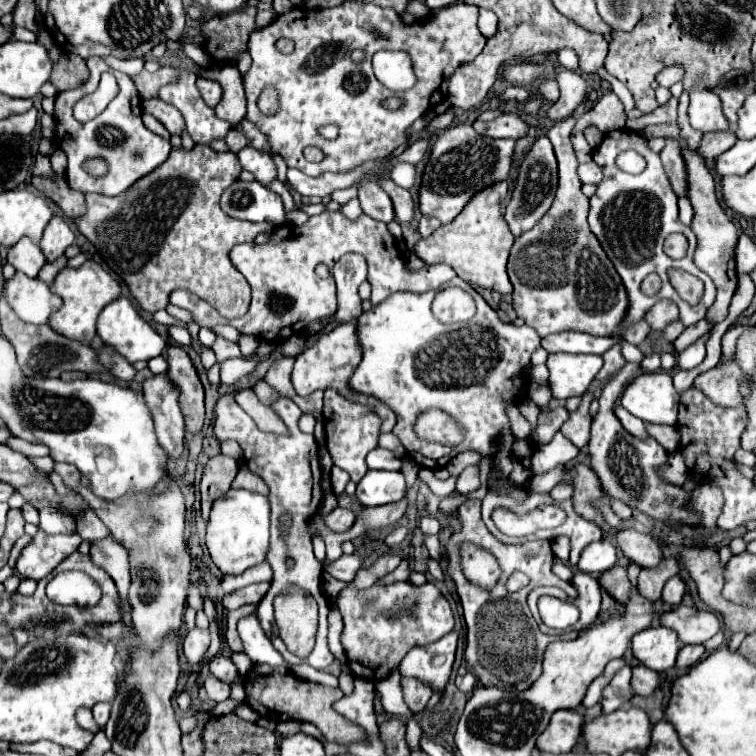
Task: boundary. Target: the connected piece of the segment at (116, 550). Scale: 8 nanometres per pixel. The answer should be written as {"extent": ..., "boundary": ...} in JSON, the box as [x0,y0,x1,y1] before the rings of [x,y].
{"extent":[90,538,134,630],"boundary":[[[106,538],[100,542],[92,544],[90,550],[92,562],[96,562],[100,568],[104,568],[110,578],[116,582],[118,594],[120,594],[120,610],[122,610],[122,624],[126,624],[130,630],[134,628],[132,624],[132,610],[128,604],[128,590],[130,590],[130,554],[128,550],[120,544],[116,544],[116,540]]]}

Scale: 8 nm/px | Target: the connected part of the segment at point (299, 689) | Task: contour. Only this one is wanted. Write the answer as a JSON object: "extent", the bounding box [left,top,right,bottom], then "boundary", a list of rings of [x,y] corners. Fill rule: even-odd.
{"extent":[246,664,366,744],"boundary":[[[264,664],[254,666],[246,680],[246,704],[254,708],[262,718],[272,720],[272,722],[312,722],[324,736],[326,740],[338,742],[338,744],[350,744],[366,739],[366,733],[362,728],[356,728],[350,720],[346,720],[342,714],[334,710],[334,702],[340,700],[344,694],[340,688],[330,688],[324,684],[308,682],[308,680],[298,680],[290,670],[286,668],[268,668]]]}

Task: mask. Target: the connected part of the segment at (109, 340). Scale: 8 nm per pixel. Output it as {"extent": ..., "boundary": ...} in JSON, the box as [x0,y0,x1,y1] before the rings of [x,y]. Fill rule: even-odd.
{"extent":[98,296,166,364],"boundary":[[[120,296],[118,300],[110,302],[100,312],[100,316],[98,316],[98,336],[102,338],[104,344],[114,346],[116,352],[120,352],[132,364],[138,362],[138,360],[152,360],[166,350],[166,340],[146,320],[142,320],[136,306],[126,296]]]}

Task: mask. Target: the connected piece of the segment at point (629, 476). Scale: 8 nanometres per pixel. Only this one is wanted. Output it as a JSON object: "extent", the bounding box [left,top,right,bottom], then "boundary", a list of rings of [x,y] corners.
{"extent":[588,362,696,526],"boundary":[[[626,362],[602,388],[602,396],[598,400],[600,410],[592,420],[592,432],[590,432],[590,444],[588,444],[590,458],[592,458],[592,470],[596,472],[596,476],[600,476],[600,482],[604,484],[604,492],[608,492],[608,496],[612,496],[614,500],[622,500],[630,508],[638,508],[644,514],[650,514],[658,520],[664,520],[666,516],[670,526],[674,524],[692,526],[696,524],[696,514],[690,514],[688,510],[684,510],[684,502],[688,500],[690,494],[678,486],[664,484],[654,472],[660,464],[664,464],[664,460],[668,458],[668,452],[660,448],[660,444],[656,444],[656,440],[652,438],[640,440],[640,438],[630,436],[622,428],[618,418],[614,416],[614,410],[612,410],[614,402],[618,400],[626,384],[632,378],[636,378],[638,370],[640,370],[640,364]]]}

